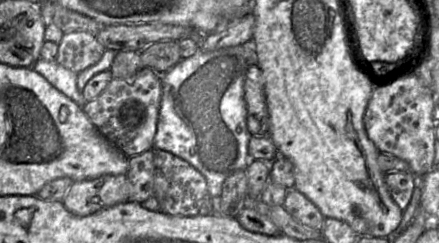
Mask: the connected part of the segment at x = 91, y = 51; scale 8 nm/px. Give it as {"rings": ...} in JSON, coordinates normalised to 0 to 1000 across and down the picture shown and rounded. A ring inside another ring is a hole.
{"rings":[[[198,132],[146,136],[125,255],[178,305],[221,259],[241,198]]]}

